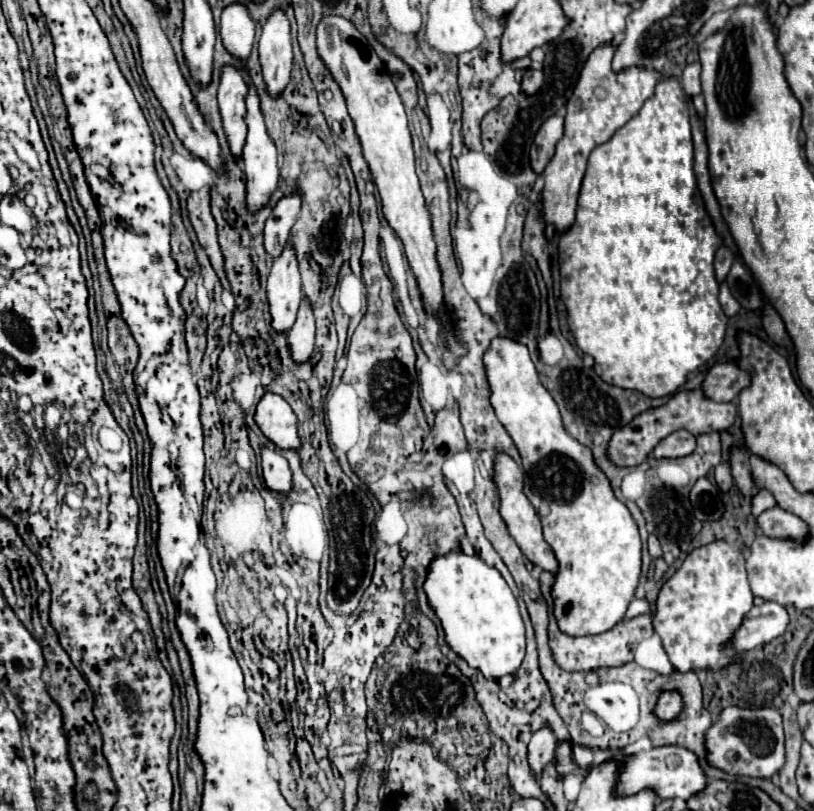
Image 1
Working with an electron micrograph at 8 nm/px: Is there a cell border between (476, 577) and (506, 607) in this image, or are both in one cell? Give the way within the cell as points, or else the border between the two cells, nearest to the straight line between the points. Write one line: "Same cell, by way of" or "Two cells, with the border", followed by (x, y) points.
Same cell, by way of (491, 590)

